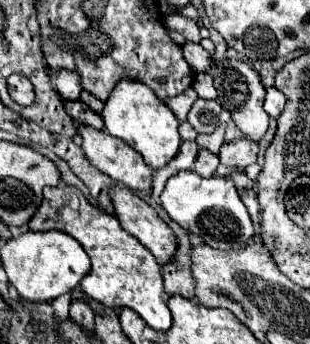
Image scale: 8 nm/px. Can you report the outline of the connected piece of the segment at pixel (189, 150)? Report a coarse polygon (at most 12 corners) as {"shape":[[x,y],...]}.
{"shape":[[182,142],[178,154],[154,170],[152,196],[158,200],[162,182],[190,170],[198,154],[196,142]]}

